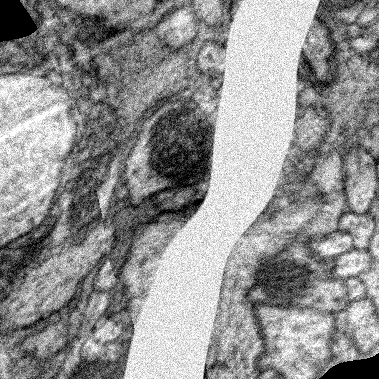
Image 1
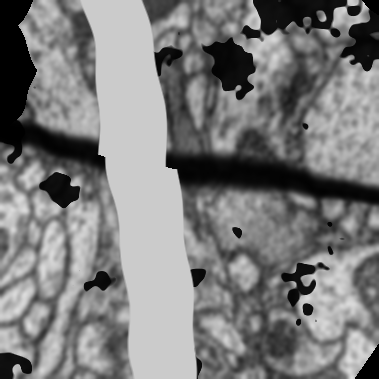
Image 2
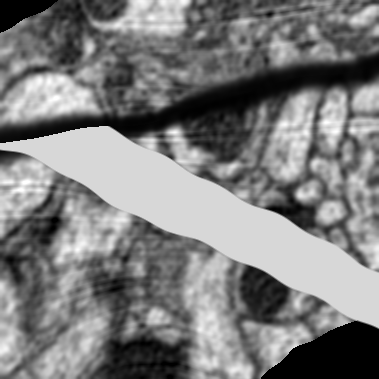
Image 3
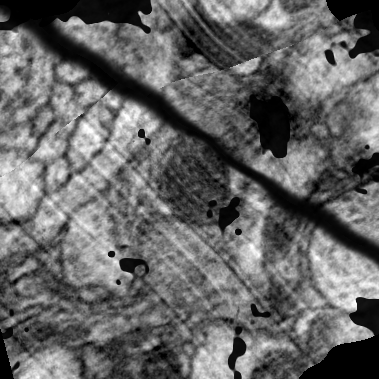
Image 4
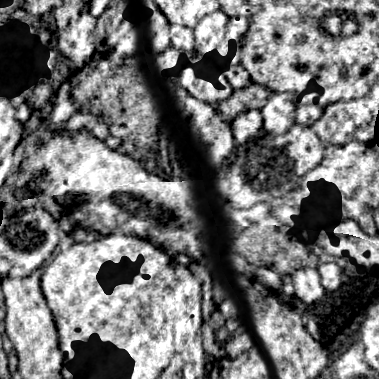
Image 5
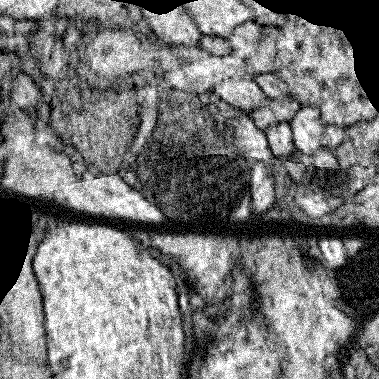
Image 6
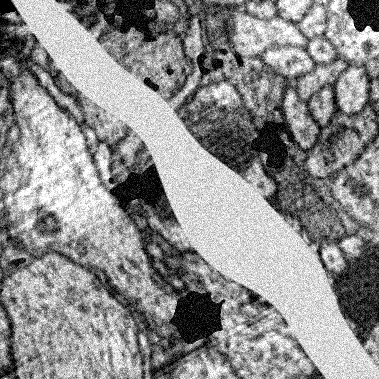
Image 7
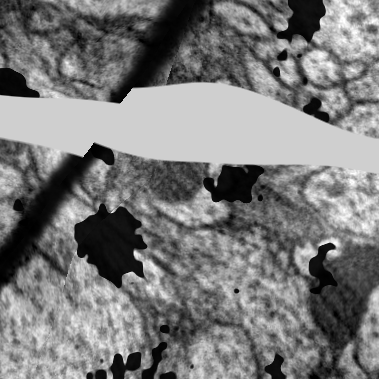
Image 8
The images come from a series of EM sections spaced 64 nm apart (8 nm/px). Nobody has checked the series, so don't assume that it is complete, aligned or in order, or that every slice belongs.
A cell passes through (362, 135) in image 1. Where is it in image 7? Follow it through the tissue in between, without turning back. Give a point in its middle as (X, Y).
(264, 10)

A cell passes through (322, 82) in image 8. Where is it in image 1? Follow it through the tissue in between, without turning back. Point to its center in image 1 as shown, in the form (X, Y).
(354, 261)

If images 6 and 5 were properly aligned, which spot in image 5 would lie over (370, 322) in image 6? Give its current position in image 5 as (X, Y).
(350, 354)

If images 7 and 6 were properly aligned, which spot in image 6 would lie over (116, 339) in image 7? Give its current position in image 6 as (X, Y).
(155, 303)

